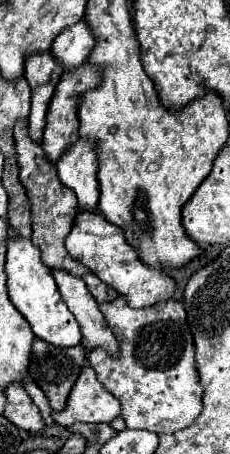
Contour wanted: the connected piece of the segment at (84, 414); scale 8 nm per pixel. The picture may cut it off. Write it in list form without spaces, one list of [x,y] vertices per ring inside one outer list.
[[[91,366],[81,370],[75,382],[67,406],[63,412],[53,412],[53,418],[61,426],[71,426],[75,422],[111,422],[119,416],[119,402],[111,392],[103,388],[97,380],[97,372]]]

